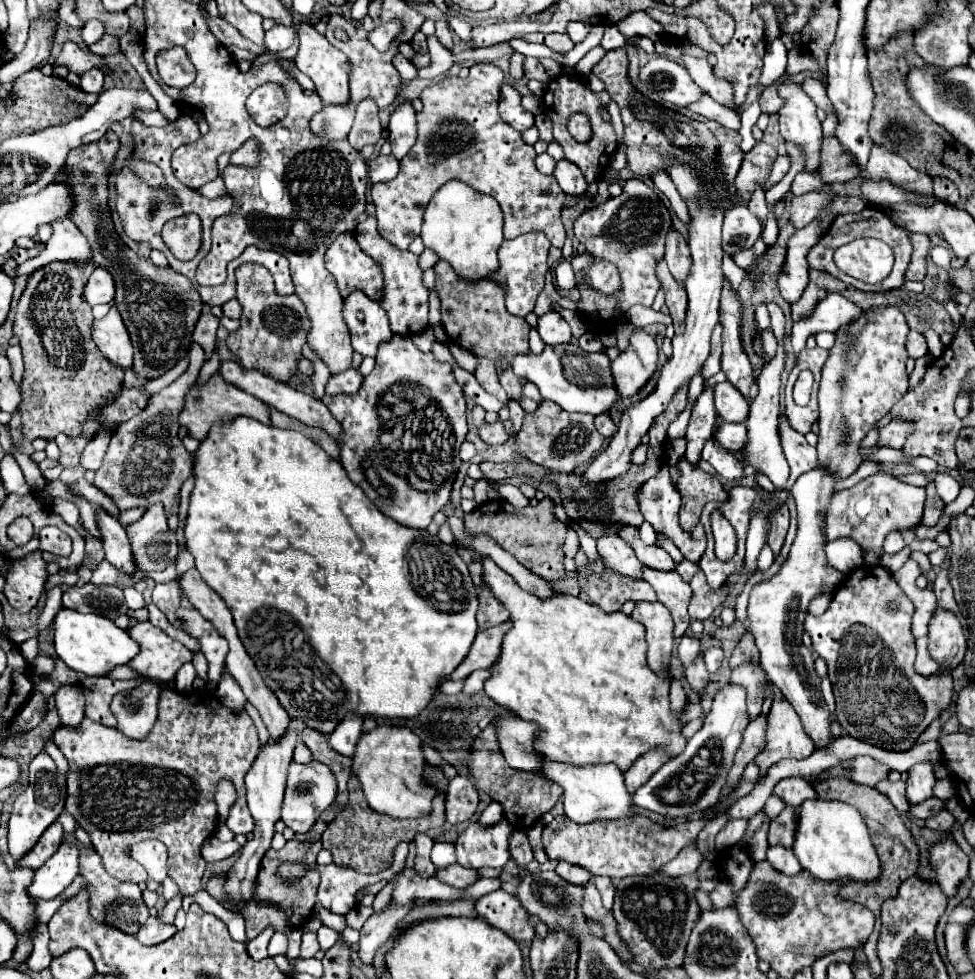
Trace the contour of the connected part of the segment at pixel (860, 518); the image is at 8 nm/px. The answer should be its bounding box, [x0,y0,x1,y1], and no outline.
[827,473,925,561]

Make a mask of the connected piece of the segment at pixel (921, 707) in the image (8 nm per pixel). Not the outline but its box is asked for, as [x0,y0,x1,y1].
[805,565,953,751]

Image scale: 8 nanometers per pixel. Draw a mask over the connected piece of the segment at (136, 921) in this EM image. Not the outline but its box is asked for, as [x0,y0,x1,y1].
[63,835,149,935]

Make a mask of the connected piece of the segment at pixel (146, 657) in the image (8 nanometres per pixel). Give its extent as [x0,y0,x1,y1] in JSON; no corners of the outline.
[127,621,193,681]

